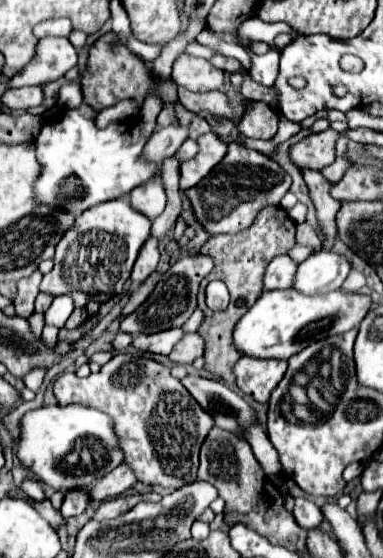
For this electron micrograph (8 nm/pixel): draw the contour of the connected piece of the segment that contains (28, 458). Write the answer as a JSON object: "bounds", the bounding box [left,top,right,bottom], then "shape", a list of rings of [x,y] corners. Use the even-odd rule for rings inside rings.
{"bounds":[17,405,123,491],"shape":[[[49,405],[29,411],[19,421],[17,457],[29,477],[55,491],[89,487],[105,473],[121,465],[123,453],[117,447],[111,419],[97,409],[81,405]]]}

